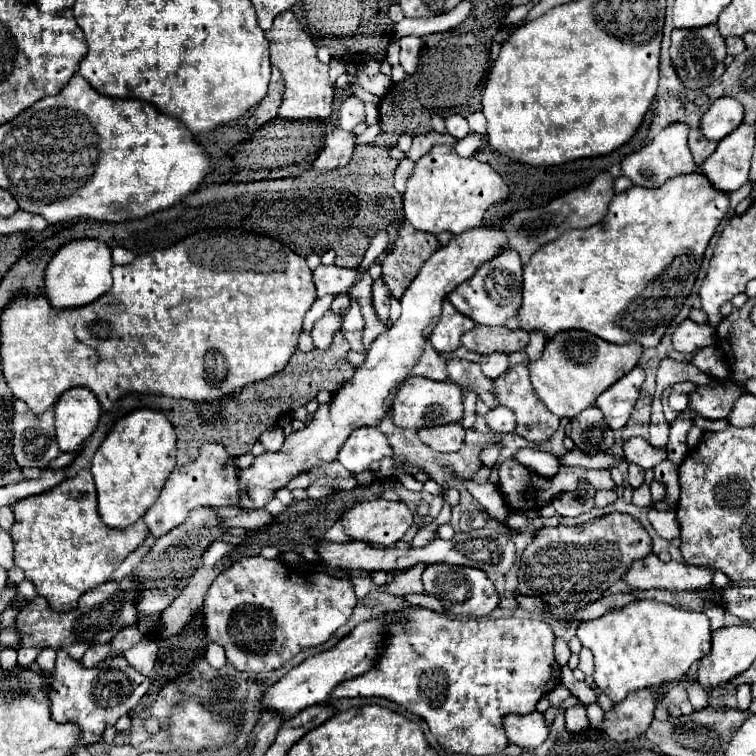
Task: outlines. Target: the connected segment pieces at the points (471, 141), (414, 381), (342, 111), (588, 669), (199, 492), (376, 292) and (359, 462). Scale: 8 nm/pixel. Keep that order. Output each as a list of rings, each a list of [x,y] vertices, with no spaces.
[[[465,136],[463,140],[457,142],[455,152],[459,156],[473,156],[477,150],[483,148],[483,140],[487,140],[487,136],[483,136],[483,138],[481,136]]]
[[[409,376],[393,402],[393,420],[401,428],[425,428],[455,424],[463,420],[463,388],[455,382],[435,382],[419,376]]]
[[[349,96],[339,108],[339,120],[343,130],[353,130],[357,124],[365,124],[365,106],[357,96]]]
[[[583,648],[583,650],[579,652],[578,668],[583,674],[587,674],[587,676],[593,674],[593,656],[591,656],[591,650]]]
[[[207,440],[199,448],[199,458],[191,464],[179,466],[171,472],[167,478],[163,492],[159,500],[147,510],[143,520],[147,522],[153,536],[163,536],[175,526],[181,526],[191,510],[199,506],[235,506],[241,498],[241,486],[239,486],[239,466],[235,464],[235,458],[227,454],[225,444]]]
[[[377,280],[373,284],[373,308],[379,316],[379,322],[389,324],[389,290],[383,284],[383,280]]]
[[[363,426],[351,432],[343,448],[339,450],[339,462],[351,472],[359,474],[367,470],[371,462],[379,462],[385,456],[391,456],[391,444],[387,436],[375,426]]]

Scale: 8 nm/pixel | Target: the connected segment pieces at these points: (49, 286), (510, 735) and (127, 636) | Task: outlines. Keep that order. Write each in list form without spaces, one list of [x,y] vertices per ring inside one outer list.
[[[71,240],[61,246],[55,256],[51,258],[47,272],[45,272],[45,292],[53,300],[53,308],[67,308],[67,306],[85,306],[105,292],[111,290],[113,258],[111,248],[103,240]]]
[[[539,712],[525,714],[525,716],[505,716],[503,730],[509,744],[517,744],[523,750],[531,750],[539,746],[549,734],[545,718]]]
[[[133,624],[133,626],[127,626],[127,628],[121,628],[117,634],[115,634],[115,638],[109,642],[109,646],[111,646],[111,650],[119,650],[119,652],[123,652],[123,650],[129,650],[131,646],[135,646],[139,640],[143,638],[143,632],[139,632],[139,628]]]

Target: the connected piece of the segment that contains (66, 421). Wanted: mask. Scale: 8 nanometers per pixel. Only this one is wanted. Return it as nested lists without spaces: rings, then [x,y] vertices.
[[[83,386],[61,394],[55,404],[57,444],[63,452],[77,450],[85,438],[93,434],[101,416],[101,406],[95,394]]]

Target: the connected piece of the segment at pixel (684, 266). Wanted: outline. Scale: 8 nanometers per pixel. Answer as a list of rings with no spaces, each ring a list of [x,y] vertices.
[[[701,172],[671,178],[659,188],[631,186],[615,194],[607,216],[599,224],[565,232],[559,240],[539,248],[523,266],[523,304],[517,314],[521,328],[543,330],[547,338],[561,330],[585,330],[613,344],[637,342],[645,348],[657,346],[685,304],[707,244],[727,210],[729,194],[719,192]]]

